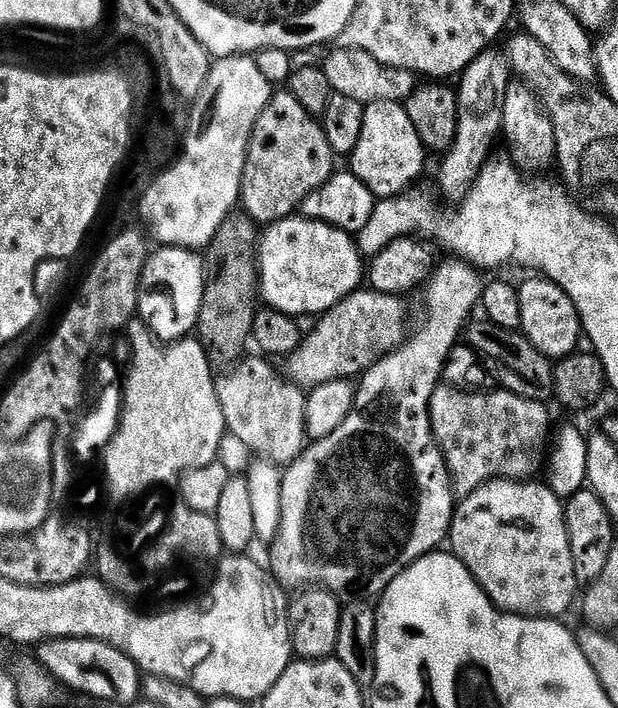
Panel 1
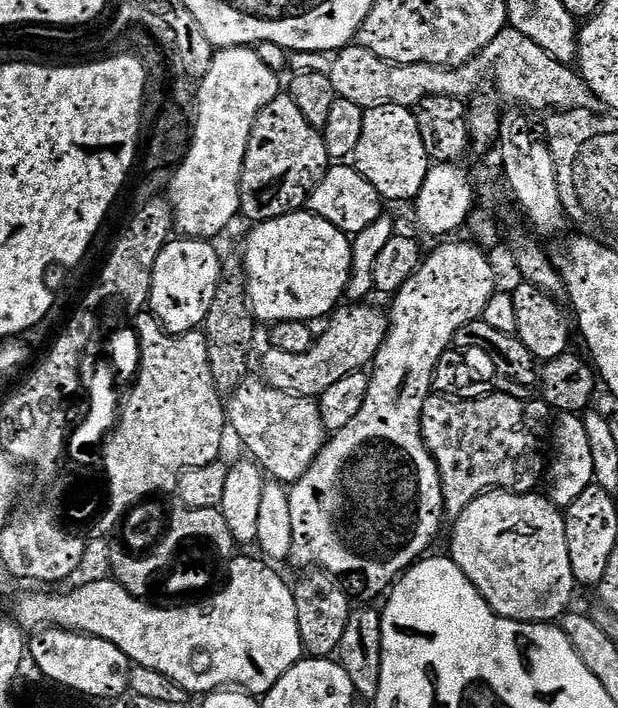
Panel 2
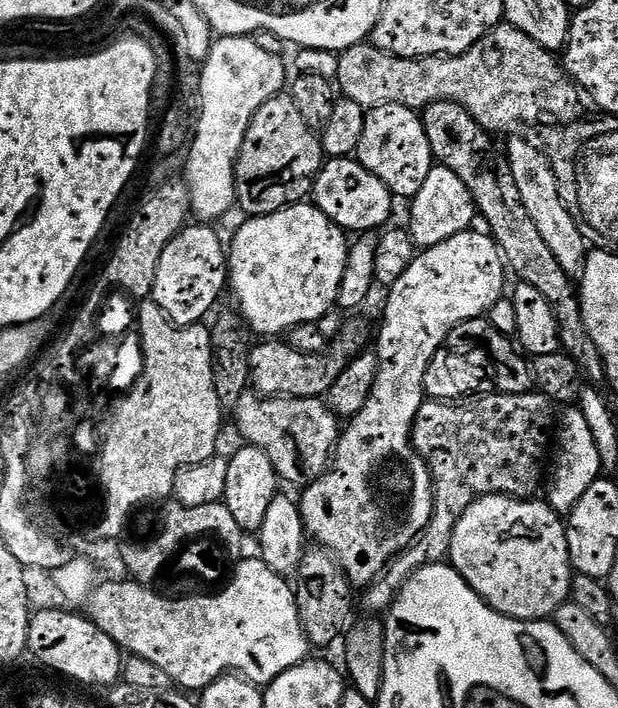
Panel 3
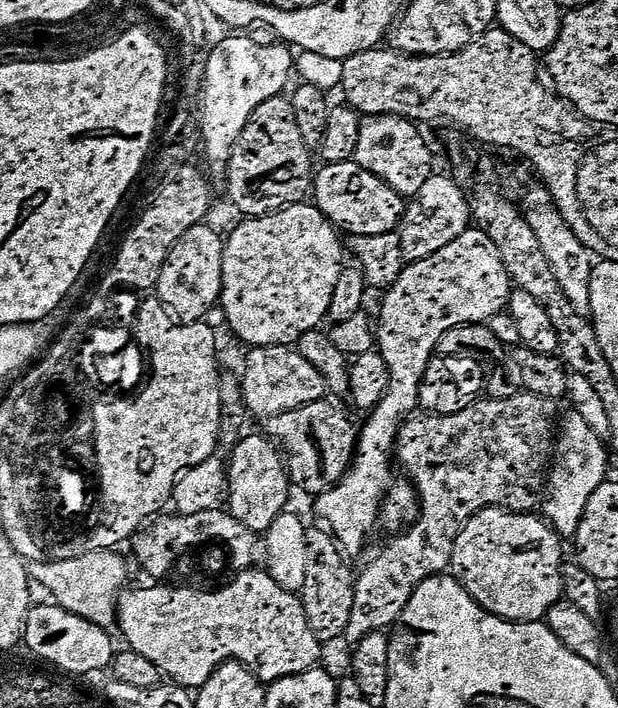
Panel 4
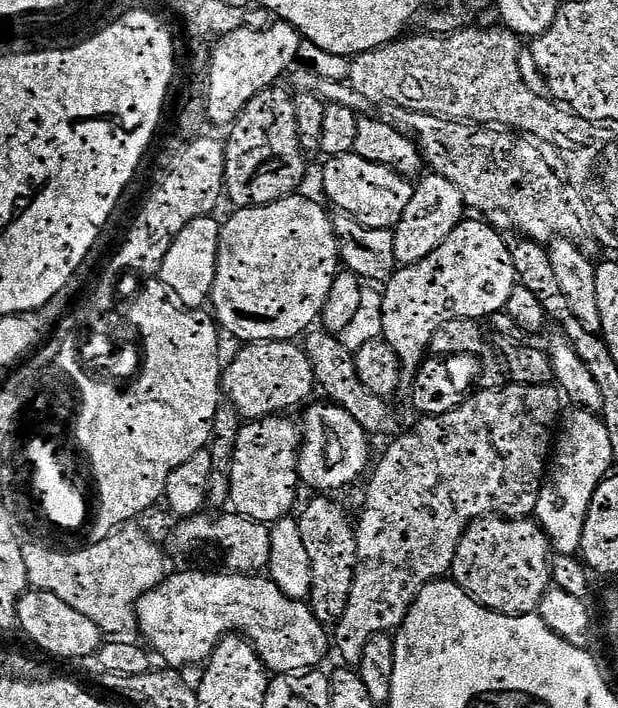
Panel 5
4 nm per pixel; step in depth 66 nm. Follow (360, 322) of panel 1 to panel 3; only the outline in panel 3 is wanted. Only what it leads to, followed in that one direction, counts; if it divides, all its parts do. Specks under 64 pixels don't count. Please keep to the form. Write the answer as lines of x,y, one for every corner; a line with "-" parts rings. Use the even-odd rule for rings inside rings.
348,324
336,340
331,341
326,355
307,356
298,350
294,350
286,342
260,342
248,353
248,375
250,384
255,391
262,396
297,396
298,398
323,397
332,386
338,366
343,366
365,351
370,344
370,332
360,324
-
280,343
280,344
276,344
-
329,356
332,360
327,360
-
336,363
336,364
335,364

